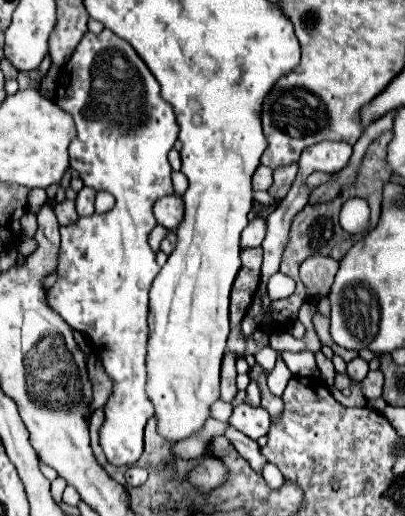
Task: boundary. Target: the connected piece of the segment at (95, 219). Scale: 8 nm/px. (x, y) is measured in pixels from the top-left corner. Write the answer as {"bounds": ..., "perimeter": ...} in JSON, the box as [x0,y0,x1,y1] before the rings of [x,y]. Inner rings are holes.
{"bounds":[48,31,180,465],"perimeter":[[[112,31],[100,35],[86,33],[68,63],[60,69],[56,103],[62,111],[70,113],[76,123],[76,137],[70,143],[70,167],[80,173],[84,185],[108,191],[114,195],[116,205],[106,213],[94,213],[78,219],[72,225],[60,227],[62,245],[58,259],[58,283],[48,289],[48,303],[62,319],[84,335],[94,345],[94,353],[102,359],[106,373],[114,381],[114,391],[104,405],[106,419],[100,427],[100,445],[112,465],[134,465],[144,451],[144,427],[154,415],[154,405],[146,393],[146,345],[148,345],[148,291],[158,275],[156,253],[148,245],[148,235],[156,225],[152,205],[166,195],[172,195],[168,151],[178,139],[180,125],[176,123],[174,109],[160,95],[158,81],[142,63],[132,45]]]}

